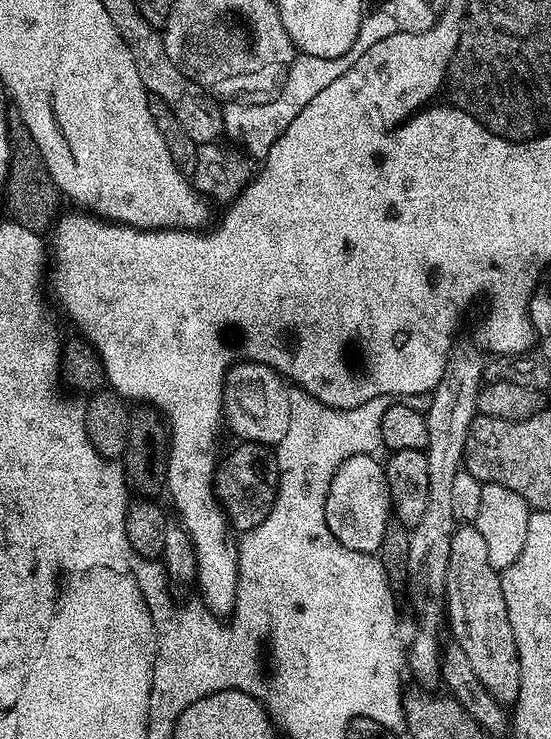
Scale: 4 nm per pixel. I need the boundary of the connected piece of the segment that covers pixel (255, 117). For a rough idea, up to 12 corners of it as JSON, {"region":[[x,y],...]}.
{"region":[[391,10],[369,11],[346,54],[303,54],[265,104],[225,103],[223,135],[267,156],[282,130],[370,46],[390,38]]}

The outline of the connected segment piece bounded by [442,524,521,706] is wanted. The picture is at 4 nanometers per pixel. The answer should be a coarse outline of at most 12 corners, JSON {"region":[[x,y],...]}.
{"region":[[475,525],[450,542],[442,588],[453,641],[497,701],[515,703],[521,663]]}

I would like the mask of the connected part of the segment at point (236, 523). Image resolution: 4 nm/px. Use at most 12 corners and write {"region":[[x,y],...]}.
{"region":[[237,443],[216,468],[216,499],[243,534],[278,498],[269,445]]}

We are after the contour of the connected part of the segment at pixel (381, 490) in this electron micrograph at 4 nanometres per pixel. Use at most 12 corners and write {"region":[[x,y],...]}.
{"region":[[358,454],[334,474],[326,524],[379,553],[393,511],[384,464]]}

